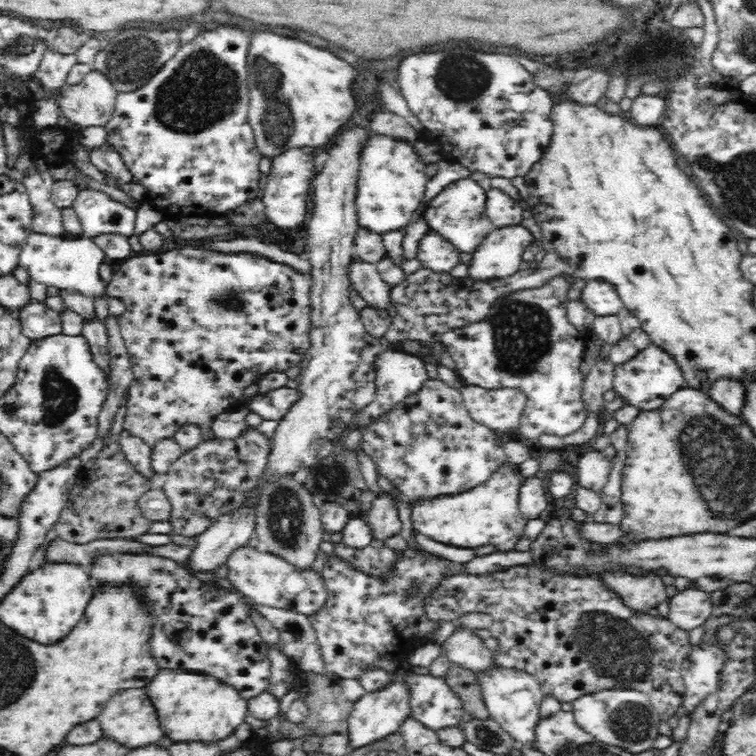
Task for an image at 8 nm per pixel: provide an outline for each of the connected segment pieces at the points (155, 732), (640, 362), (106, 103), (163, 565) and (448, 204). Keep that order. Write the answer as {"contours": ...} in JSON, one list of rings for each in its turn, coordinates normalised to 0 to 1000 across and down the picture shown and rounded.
{"contours":[[[[169,909],[149,918],[136,934],[128,952],[132,954],[136,971],[152,976],[169,991],[209,983],[217,974],[206,935],[196,921],[193,909]]],[[[865,452],[847,463],[839,474],[821,483],[813,483],[811,517],[824,524],[829,534],[841,537],[849,544],[862,542],[878,534],[878,529],[905,508],[905,497],[894,475]]],[[[124,89],[104,110],[85,114],[74,132],[82,152],[98,165],[97,172],[139,167],[152,143],[157,122],[140,98]]],[[[151,731],[131,735],[115,750],[123,775],[132,771],[177,771],[194,778],[194,791],[201,796],[201,808],[206,810],[206,828],[201,832],[201,866],[210,873],[212,882],[262,886],[304,902],[321,922],[328,926],[354,910],[354,894],[358,884],[351,849],[344,843],[336,823],[329,817],[327,791],[319,784],[291,779],[288,775],[267,770],[254,762],[231,741],[201,735],[201,733]]],[[[631,233],[597,241],[569,267],[569,275],[561,280],[561,291],[573,308],[582,310],[606,331],[626,335],[656,302],[642,282],[642,254],[632,245]]]]}

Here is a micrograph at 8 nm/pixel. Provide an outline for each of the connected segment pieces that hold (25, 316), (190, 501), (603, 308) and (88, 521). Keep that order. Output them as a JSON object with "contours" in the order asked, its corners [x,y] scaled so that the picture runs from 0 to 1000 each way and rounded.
{"contours":[[[[40,394],[40,399],[29,405],[20,417],[29,426],[32,442],[42,450],[82,439],[77,411],[63,407],[60,401],[50,399],[45,394]]],[[[328,562],[320,565],[317,574],[307,579],[275,581],[235,603],[225,614],[220,626],[221,635],[216,643],[228,668],[224,689],[229,696],[229,705],[259,710],[290,684],[302,681],[312,673],[329,672],[335,677],[335,706],[343,717],[349,717],[352,722],[349,730],[369,734],[370,738],[380,739],[394,750],[413,750],[430,702],[423,673],[417,668],[410,644],[406,644],[405,639],[394,640],[389,635],[389,623],[365,627],[362,632],[348,632],[357,603],[358,581]]],[[[786,368],[775,373],[767,398],[787,418],[815,417],[825,401],[808,373]]],[[[138,586],[138,590],[122,610],[107,616],[97,642],[97,648],[90,657],[90,664],[78,683],[78,689],[70,693],[75,709],[90,717],[114,720],[130,713],[177,712],[193,706],[202,692],[189,680],[188,671],[183,673],[184,659],[201,646],[201,632],[185,627],[167,606],[161,591],[156,586]]]]}

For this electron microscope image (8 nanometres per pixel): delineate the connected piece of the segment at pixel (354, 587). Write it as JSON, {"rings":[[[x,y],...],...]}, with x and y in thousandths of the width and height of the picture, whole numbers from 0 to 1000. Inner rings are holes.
{"rings":[[[540,722],[524,729],[526,741],[521,754],[508,765],[495,765],[475,757],[451,737],[435,735],[429,746],[426,762],[434,783],[429,803],[409,816],[413,832],[418,835],[419,853],[423,854],[426,877],[434,896],[442,899],[476,898],[484,886],[507,884],[513,889],[530,889],[541,884],[537,873],[548,856],[577,847],[578,831],[585,821],[566,817],[565,802],[591,765],[611,759],[614,745],[598,743],[566,731],[557,724]]]}

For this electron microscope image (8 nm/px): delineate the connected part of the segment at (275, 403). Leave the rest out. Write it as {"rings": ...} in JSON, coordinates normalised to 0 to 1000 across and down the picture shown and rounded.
{"rings":[[[365,513],[351,522],[339,522],[328,532],[319,534],[331,541],[331,545],[343,548],[349,556],[366,556],[381,545],[381,541],[401,524],[396,513]]]}

